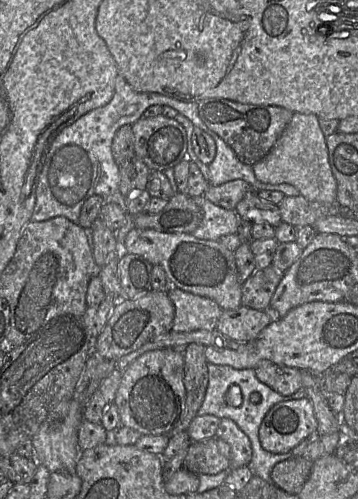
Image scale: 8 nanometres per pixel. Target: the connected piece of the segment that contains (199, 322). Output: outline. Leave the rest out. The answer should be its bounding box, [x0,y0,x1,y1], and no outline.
[167,286,225,332]

